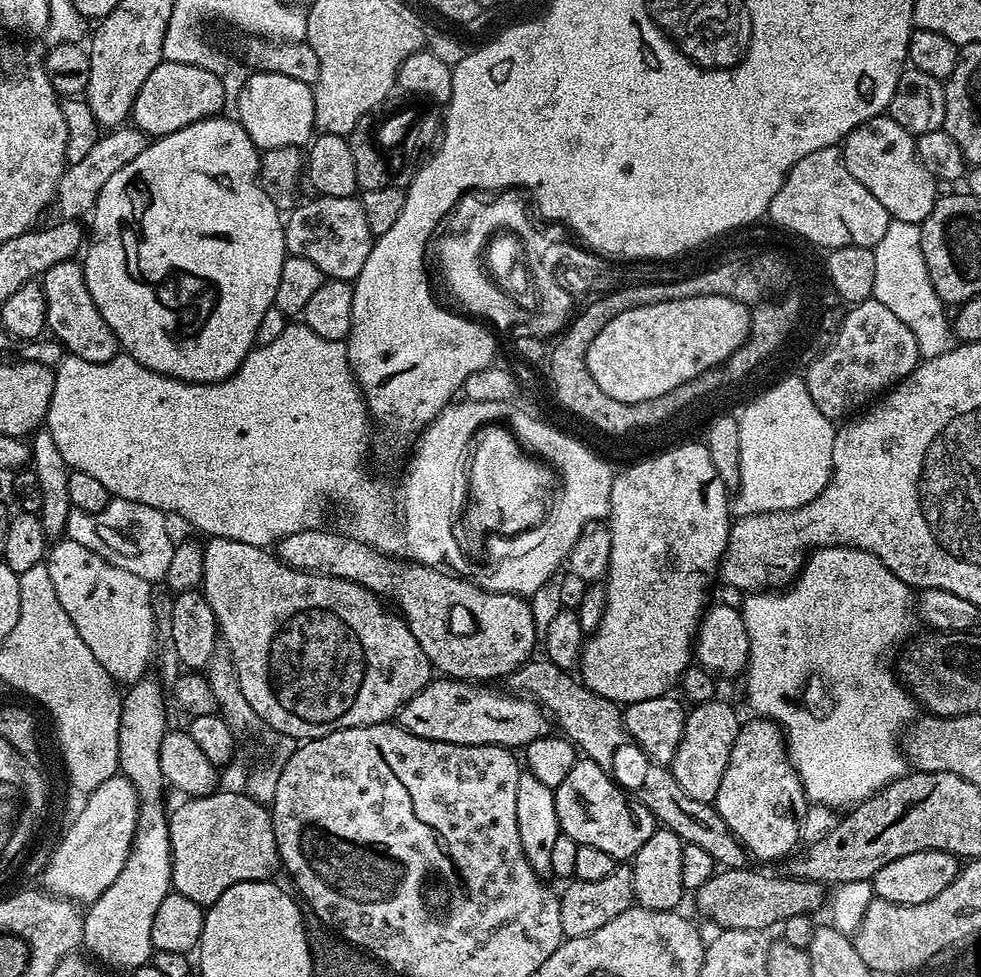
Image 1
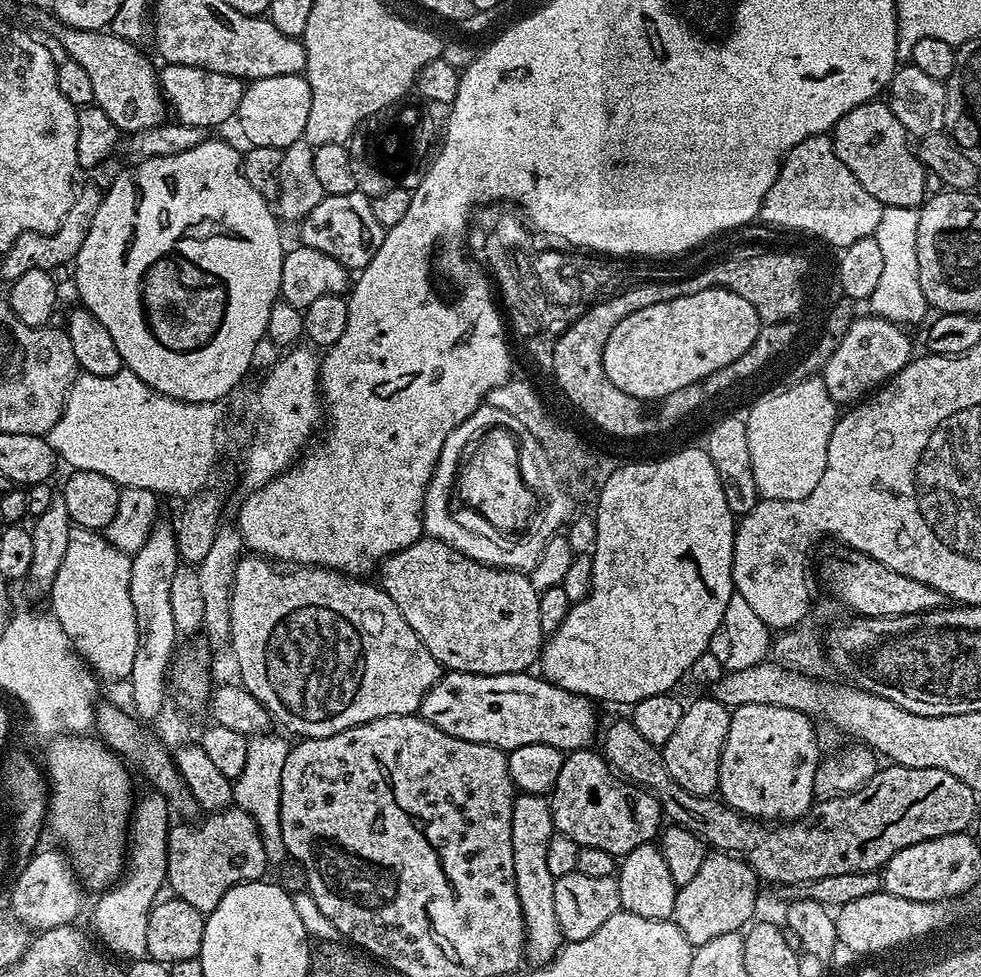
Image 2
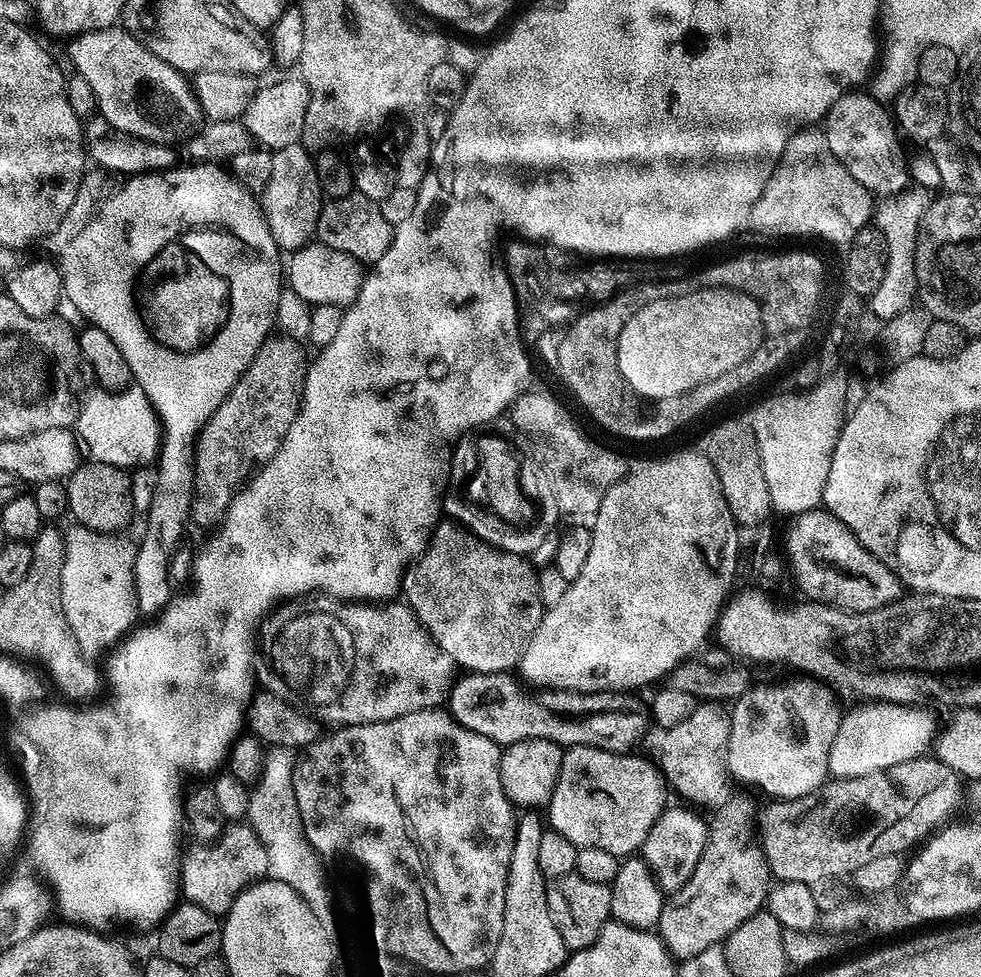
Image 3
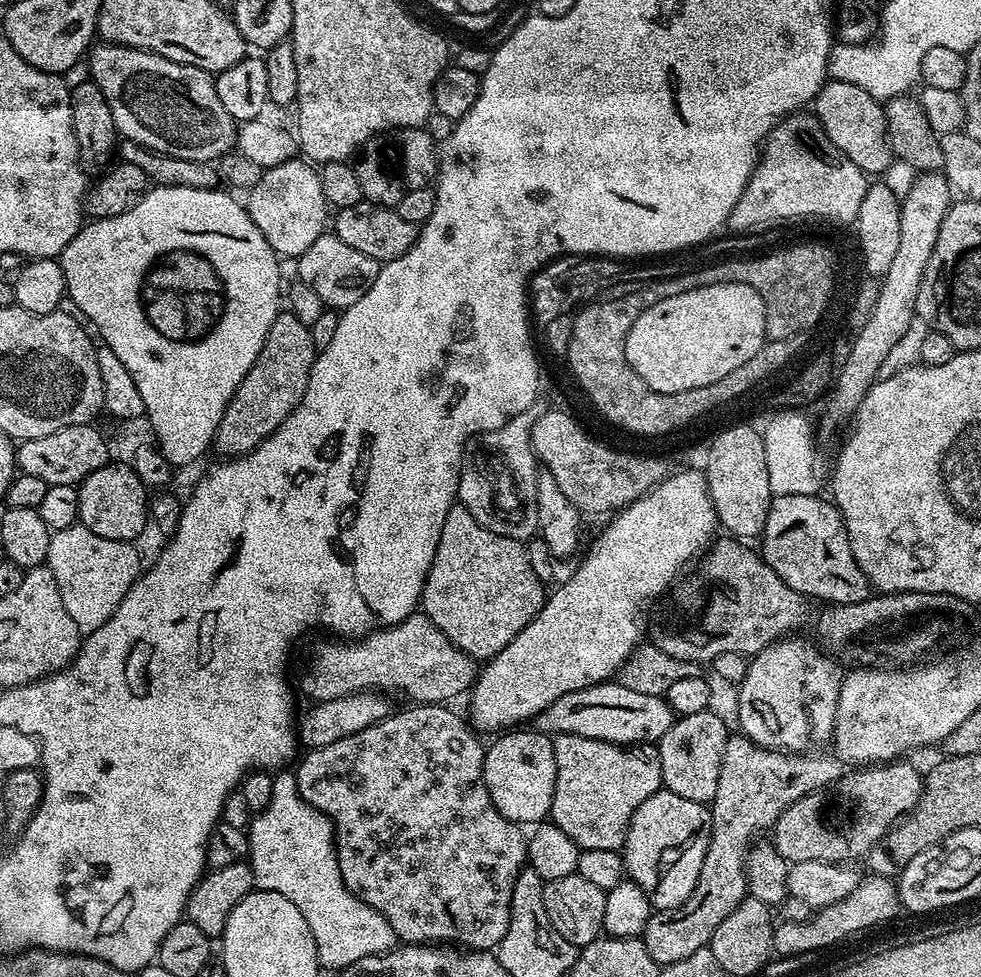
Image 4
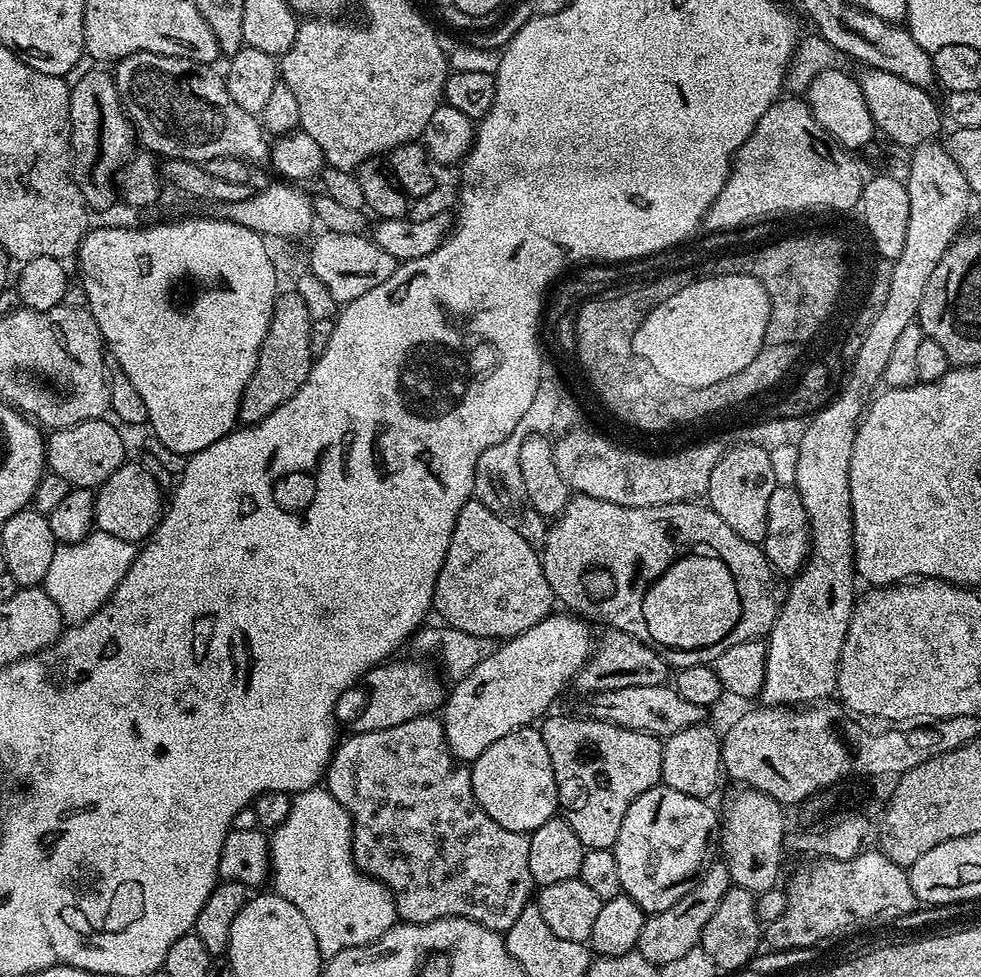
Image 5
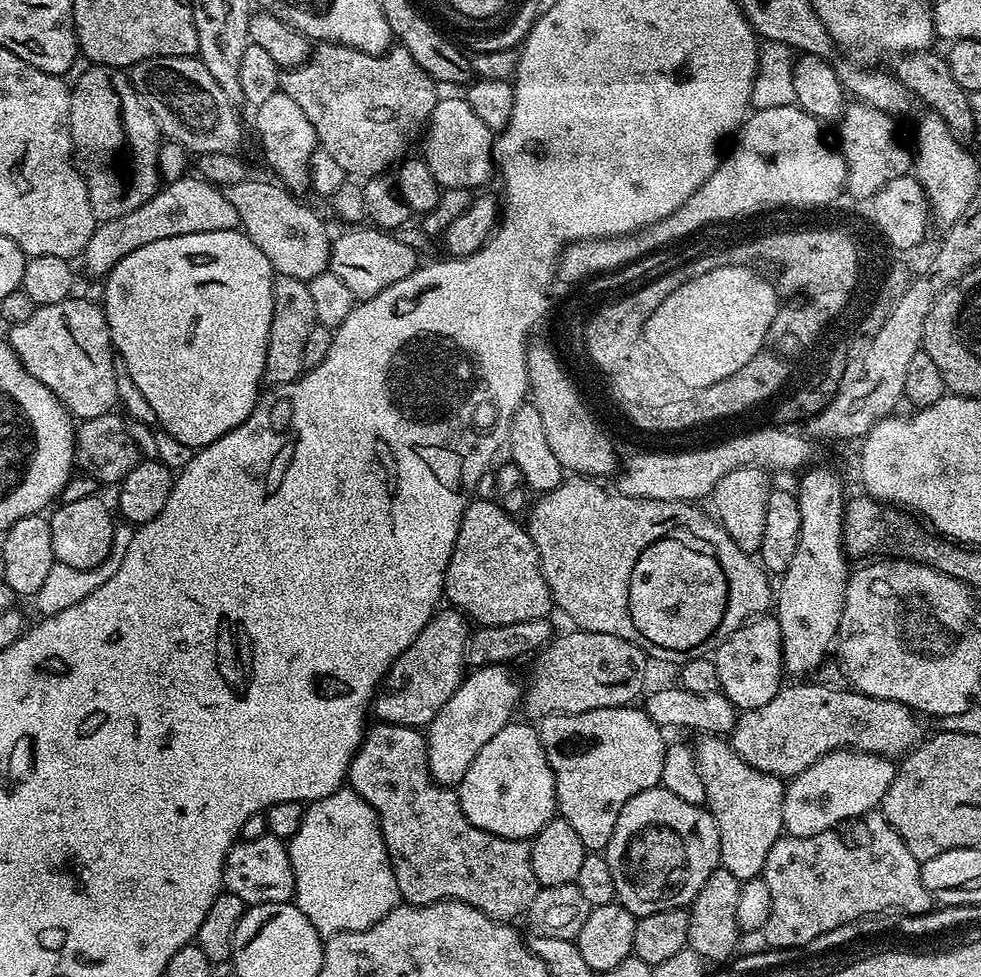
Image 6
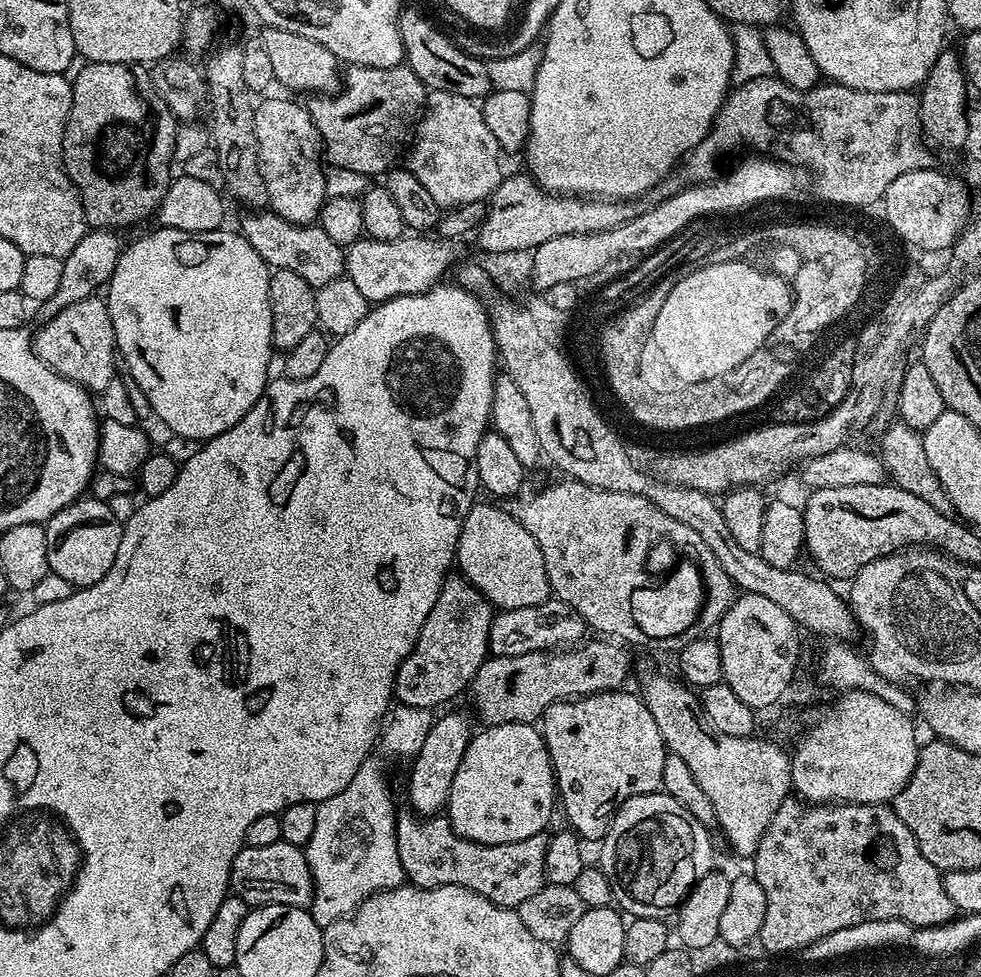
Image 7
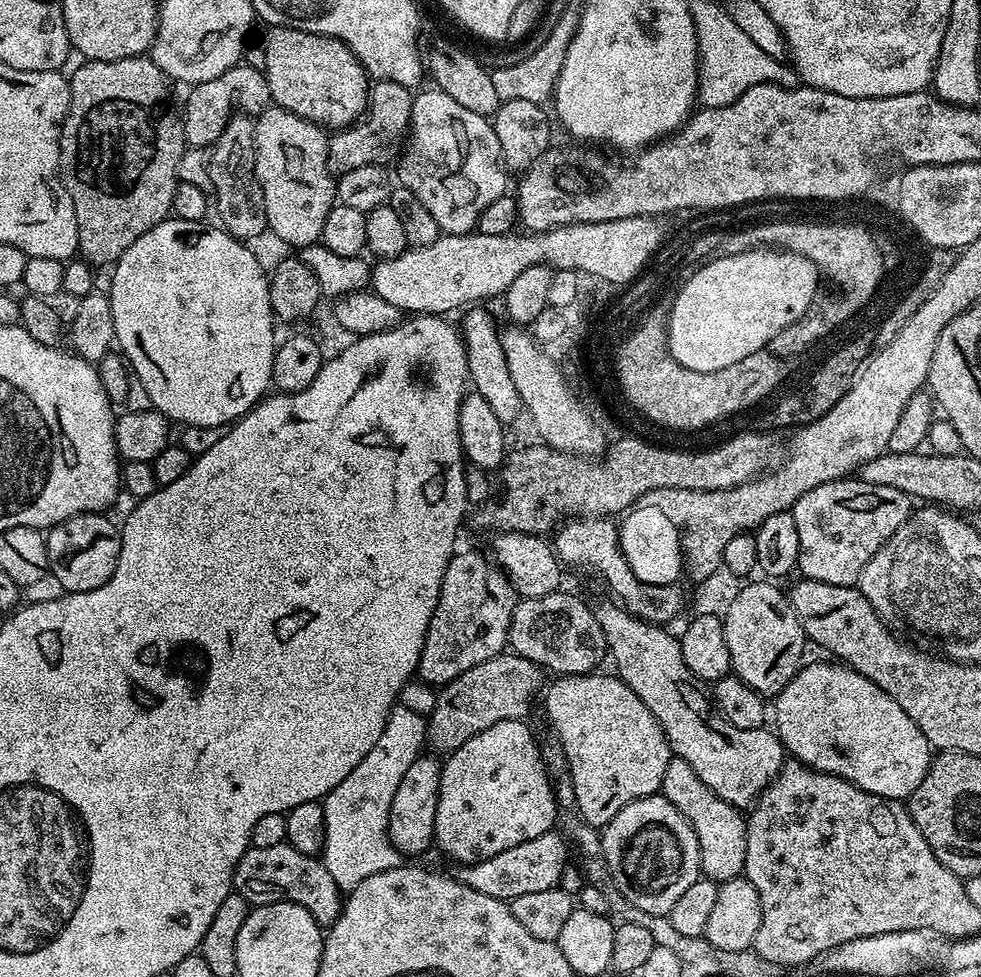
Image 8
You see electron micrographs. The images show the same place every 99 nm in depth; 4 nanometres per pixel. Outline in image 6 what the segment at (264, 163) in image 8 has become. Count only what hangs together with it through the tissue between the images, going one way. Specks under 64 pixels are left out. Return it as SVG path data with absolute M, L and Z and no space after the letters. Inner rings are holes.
M282 91L274 93L266 102L255 105L254 112L256 112L256 132L260 135L260 148L264 151L265 162L272 167L271 175L283 187L300 194L303 188L309 187L310 158L318 147L314 126L310 126L310 118L306 118L302 106L298 106L298 102L290 98L290 94Z

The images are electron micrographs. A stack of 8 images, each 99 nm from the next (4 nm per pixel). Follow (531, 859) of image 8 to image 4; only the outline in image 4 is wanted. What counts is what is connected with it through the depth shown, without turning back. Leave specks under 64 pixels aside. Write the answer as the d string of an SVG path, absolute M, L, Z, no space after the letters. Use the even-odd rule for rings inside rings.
M413 703L412 708L404 708L401 712L393 711L386 719L377 724L371 724L366 730L358 730L358 734L350 734L350 738L338 738L338 742L330 742L330 746L322 746L321 748L313 748L305 751L303 754L304 761L294 768L296 774L296 791L299 792L303 800L310 806L314 806L322 814L326 814L328 819L332 821L333 828L336 829L336 857L338 858L338 866L342 870L342 878L346 882L346 886L359 900L366 902L370 906L374 906L376 910L384 915L386 920L390 922L390 926L394 930L397 938L404 944L431 944L433 946L463 946L468 950L492 950L502 942L502 938L506 934L506 930L510 926L510 898L514 894L514 884L518 882L518 874L526 866L528 858L528 836L525 829L521 825L516 824L513 820L508 820L502 814L498 814L498 810L494 806L494 802L490 798L490 790L486 790L486 782L484 781L484 754L485 745L480 745L481 737L470 727L469 721L463 715L460 716L456 712L451 712L451 707L444 704L417 704Z

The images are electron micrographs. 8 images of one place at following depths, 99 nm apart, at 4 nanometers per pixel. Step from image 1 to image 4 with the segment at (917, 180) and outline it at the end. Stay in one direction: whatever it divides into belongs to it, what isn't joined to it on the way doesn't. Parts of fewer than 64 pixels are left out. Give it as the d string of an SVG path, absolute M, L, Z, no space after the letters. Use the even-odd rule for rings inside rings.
M829 79L820 88L814 101L814 115L834 146L854 166L866 174L883 174L894 157L888 146L888 123L884 117L884 104L866 90L854 86L850 80Z

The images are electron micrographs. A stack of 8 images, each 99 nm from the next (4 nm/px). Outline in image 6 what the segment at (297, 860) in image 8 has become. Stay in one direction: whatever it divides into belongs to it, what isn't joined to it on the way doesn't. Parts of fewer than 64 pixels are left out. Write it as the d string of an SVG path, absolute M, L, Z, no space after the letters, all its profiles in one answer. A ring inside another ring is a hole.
M264 835L253 840L240 840L233 844L226 854L224 863L224 888L227 891L238 894L245 906L253 904L286 904L296 895L296 883L294 882L294 870L290 866L290 854L285 841L276 836Z

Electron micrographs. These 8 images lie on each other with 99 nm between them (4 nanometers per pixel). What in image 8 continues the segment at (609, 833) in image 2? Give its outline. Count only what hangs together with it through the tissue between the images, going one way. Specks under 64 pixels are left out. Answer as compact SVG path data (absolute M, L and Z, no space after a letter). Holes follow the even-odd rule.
M581 674L578 676L560 676L552 685L547 685L542 696L544 708L548 711L547 723L561 740L569 762L570 777L573 778L574 795L582 818L593 826L610 823L614 814L630 802L644 796L655 796L660 792L660 783L666 774L666 766L673 758L672 749L662 726L646 710L642 698L630 690L624 681L615 674Z

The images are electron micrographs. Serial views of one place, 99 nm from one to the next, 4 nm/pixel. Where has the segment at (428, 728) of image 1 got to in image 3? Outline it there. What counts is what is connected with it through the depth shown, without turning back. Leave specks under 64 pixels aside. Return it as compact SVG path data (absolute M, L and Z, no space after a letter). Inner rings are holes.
M468 672L461 675L459 679L453 683L452 691L449 692L446 701L447 711L451 712L452 717L457 720L462 726L466 726L466 730L474 730L478 734L482 734L482 738L490 738L495 744L501 746L507 746L514 742L522 742L523 740L549 740L555 744L561 746L571 746L577 744L578 746L594 746L595 748L601 748L607 752L626 752L631 753L632 748L640 739L644 736L644 731L647 730L648 724L650 728L650 712L640 700L635 700L635 695L627 692L562 692L559 690L527 690L523 692L514 681L511 680L511 675L503 672Z

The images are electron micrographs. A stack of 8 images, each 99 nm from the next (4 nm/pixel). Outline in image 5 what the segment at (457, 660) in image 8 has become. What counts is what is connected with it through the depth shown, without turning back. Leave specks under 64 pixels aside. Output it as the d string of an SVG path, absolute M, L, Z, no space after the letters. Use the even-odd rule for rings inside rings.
M399 660L371 668L338 698L336 718L343 727L344 724L348 727L349 733L390 730L390 726L402 726L402 722L410 722L410 718L433 715L443 705L446 684L441 673L420 660Z

